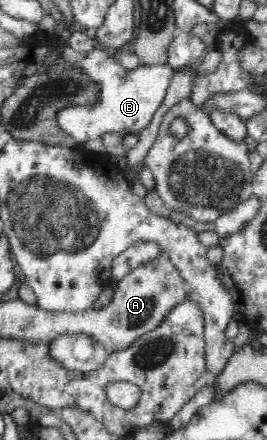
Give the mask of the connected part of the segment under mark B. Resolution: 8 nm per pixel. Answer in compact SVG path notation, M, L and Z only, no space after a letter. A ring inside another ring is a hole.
M101 47L93 49L88 54L80 55L72 48L62 50L62 55L67 62L79 64L95 80L102 82L103 102L94 109L67 109L60 116L60 125L78 144L82 147L90 140L96 140L102 136L106 130L118 130L123 136L126 134L138 134L142 128L146 128L152 121L154 114L162 104L166 90L170 84L172 76L171 68L166 64L164 66L146 67L124 72L120 65L116 65L114 60L108 57L108 50Z

